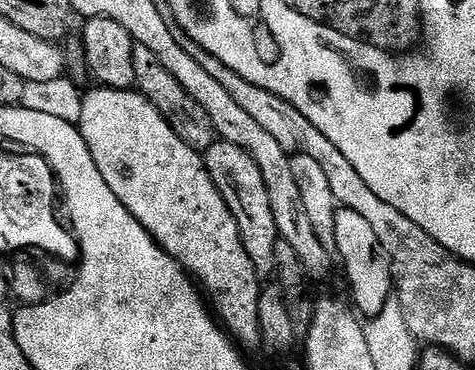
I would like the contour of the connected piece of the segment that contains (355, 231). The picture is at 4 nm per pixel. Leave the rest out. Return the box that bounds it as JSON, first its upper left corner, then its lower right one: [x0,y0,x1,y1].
[333,208,396,319]

